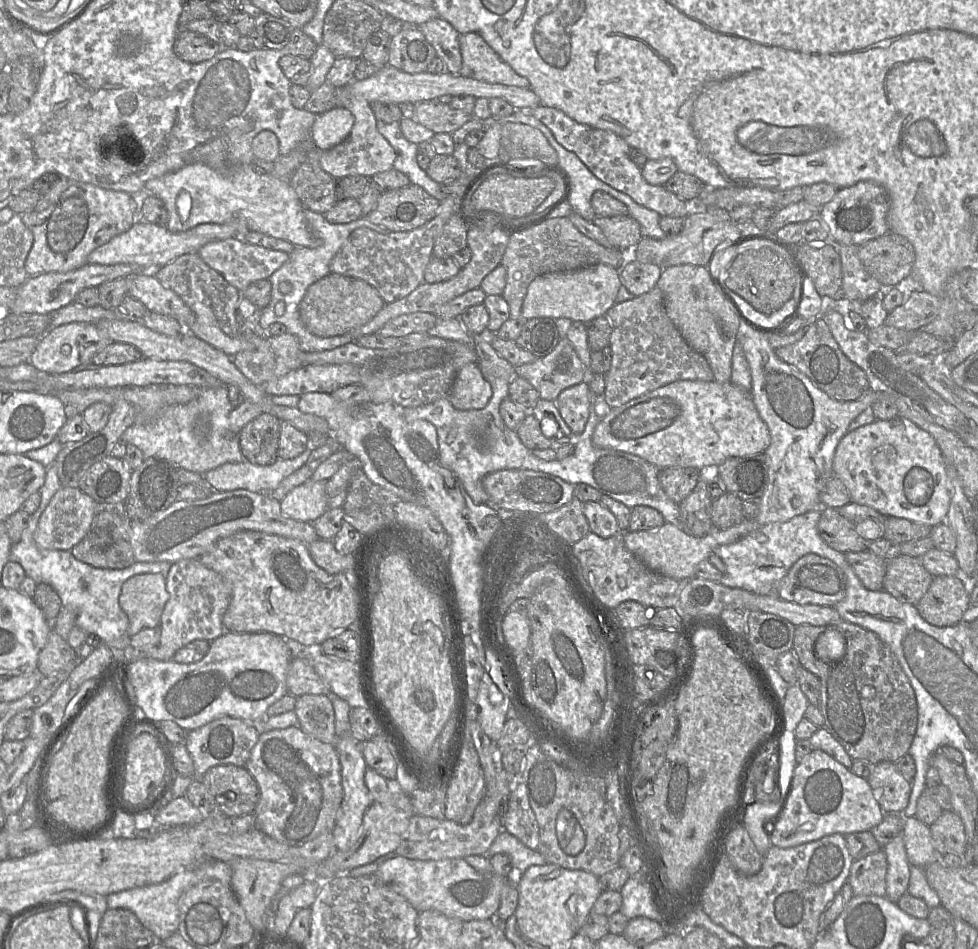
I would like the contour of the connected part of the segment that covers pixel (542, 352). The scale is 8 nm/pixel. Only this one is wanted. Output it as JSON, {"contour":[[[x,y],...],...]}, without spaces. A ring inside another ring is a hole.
{"contour":[[[550,317],[526,320],[515,342],[535,357],[546,356],[554,350],[560,340],[555,320]]]}

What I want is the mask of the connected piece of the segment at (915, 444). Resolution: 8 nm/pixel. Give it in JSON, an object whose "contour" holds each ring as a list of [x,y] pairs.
{"contour":[[[897,416],[890,420],[874,420],[840,440],[833,458],[833,474],[847,488],[851,502],[869,506],[885,517],[896,517],[934,527],[945,522],[950,488],[946,461],[935,439],[913,422]]]}

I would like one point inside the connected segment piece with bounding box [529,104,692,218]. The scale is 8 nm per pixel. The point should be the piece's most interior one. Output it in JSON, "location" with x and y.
{"location":[605,154]}

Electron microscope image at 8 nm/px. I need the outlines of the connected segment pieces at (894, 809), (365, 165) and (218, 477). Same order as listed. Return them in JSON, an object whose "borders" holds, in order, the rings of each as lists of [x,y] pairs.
{"borders":[[[[895,763],[876,764],[867,781],[884,812],[901,814],[905,811],[910,800],[912,783],[902,775]]],[[[344,88],[338,90],[338,104],[348,109],[355,118],[349,135],[338,145],[320,154],[320,165],[334,179],[350,175],[371,178],[377,173],[393,168],[396,155],[393,147],[378,132],[377,119],[366,100],[358,100],[347,95]]],[[[309,446],[299,456],[266,466],[255,465],[247,460],[225,463],[204,474],[203,482],[214,491],[246,489],[252,492],[270,492],[287,476],[303,466],[316,447]]]]}

